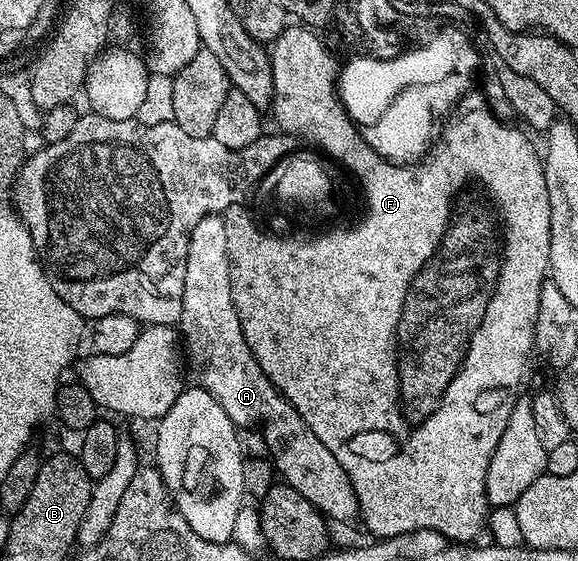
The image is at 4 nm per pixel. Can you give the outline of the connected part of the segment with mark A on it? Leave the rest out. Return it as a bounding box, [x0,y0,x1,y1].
[179,215,359,523]

